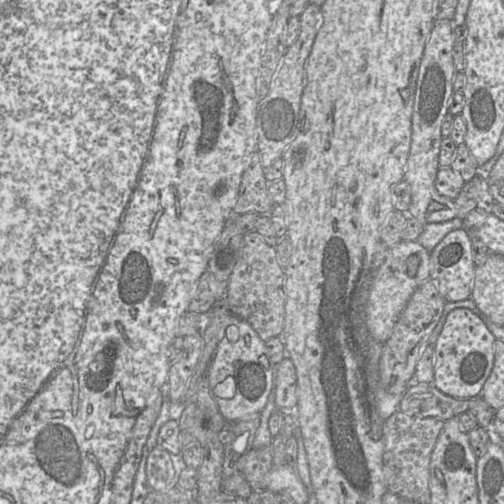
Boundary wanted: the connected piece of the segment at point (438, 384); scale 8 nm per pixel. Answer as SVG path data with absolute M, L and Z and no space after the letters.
M456 308L447 315L434 348L434 379L432 385L453 398L475 399L494 365L496 338L486 325L486 319L467 308Z

